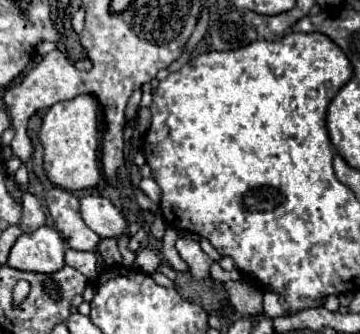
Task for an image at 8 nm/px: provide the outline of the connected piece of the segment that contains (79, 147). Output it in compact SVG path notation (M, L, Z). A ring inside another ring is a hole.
M78 95L76 99L56 103L48 109L40 127L40 141L44 147L44 171L52 185L68 191L96 187L102 173L98 165L98 103L92 95Z

